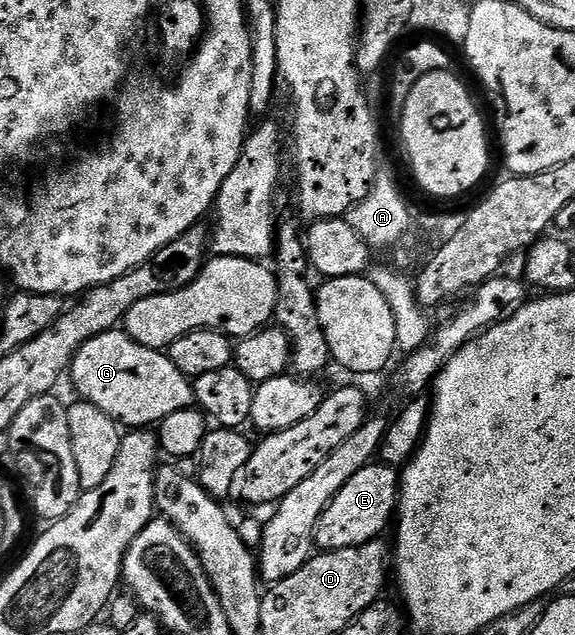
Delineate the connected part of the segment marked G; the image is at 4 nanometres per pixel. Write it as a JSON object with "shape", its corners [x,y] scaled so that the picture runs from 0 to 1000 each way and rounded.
{"shape":[[[214,518],[184,521],[141,543],[137,554],[123,564],[122,597],[125,606],[137,614],[139,630],[169,638],[169,644],[190,650],[202,666],[221,676],[268,674],[287,657],[294,657],[294,650],[308,650],[339,635],[334,598],[322,587],[315,587],[308,575],[301,575],[296,557],[270,553],[231,537]]]}

